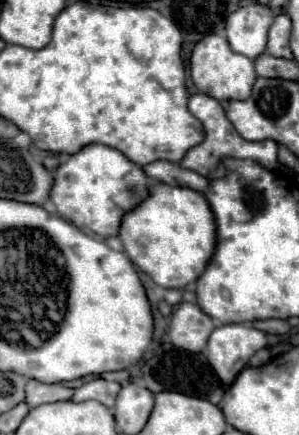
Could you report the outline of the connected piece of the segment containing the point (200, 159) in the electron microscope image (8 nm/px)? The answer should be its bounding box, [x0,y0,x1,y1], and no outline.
[179,93,277,179]

